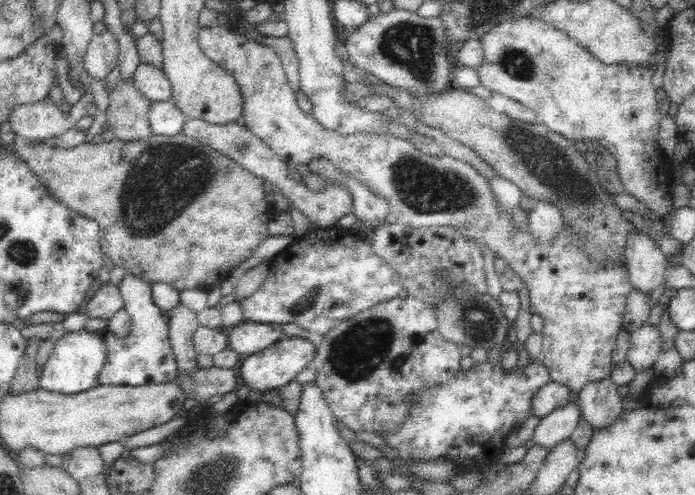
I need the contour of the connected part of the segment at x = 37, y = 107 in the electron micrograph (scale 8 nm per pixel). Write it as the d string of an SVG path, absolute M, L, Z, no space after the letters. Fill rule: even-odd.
M90 92L82 93L80 100L68 113L58 109L50 100L15 106L10 112L8 129L27 140L54 140L72 128L84 117L95 117L98 107Z

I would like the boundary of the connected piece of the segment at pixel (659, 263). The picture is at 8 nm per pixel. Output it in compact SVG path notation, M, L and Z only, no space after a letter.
M632 229L626 246L626 262L632 288L652 293L663 284L667 257L649 235Z

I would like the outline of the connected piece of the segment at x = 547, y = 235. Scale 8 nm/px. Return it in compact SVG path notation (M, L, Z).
M537 200L528 213L530 233L538 243L551 241L562 229L562 211L556 204Z

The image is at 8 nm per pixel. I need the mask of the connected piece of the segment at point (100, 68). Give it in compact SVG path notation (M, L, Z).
M106 28L100 33L93 33L83 56L83 66L91 78L104 80L118 64L118 55L118 39Z

